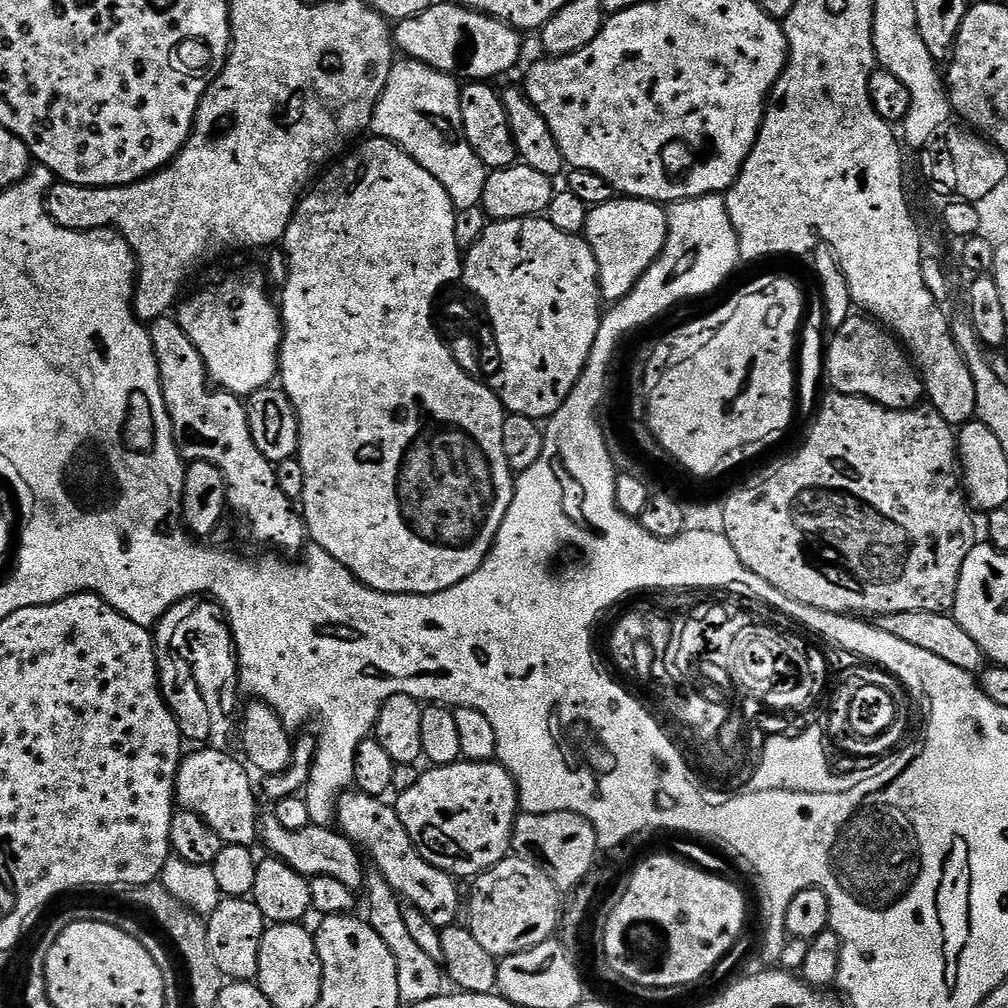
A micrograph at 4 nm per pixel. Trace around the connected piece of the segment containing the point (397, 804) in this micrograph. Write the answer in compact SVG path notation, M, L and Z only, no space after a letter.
M457 762L421 771L410 790L395 797L394 807L418 854L453 878L475 878L512 852L512 830L518 815L518 793L510 773L499 762Z

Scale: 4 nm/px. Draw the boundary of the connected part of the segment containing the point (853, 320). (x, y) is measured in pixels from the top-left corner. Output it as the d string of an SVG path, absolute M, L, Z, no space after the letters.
M860 314L849 315L842 326L835 329L832 341L826 344L826 380L835 391L845 392L847 396L863 396L884 408L915 408L925 399L924 381L907 351L891 331L885 330L875 319Z

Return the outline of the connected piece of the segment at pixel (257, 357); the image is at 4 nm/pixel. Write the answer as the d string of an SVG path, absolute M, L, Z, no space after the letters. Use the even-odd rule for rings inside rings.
M240 272L237 276L228 276L221 284L212 284L192 297L181 299L175 309L174 318L180 328L194 342L194 350L208 371L209 381L217 389L232 392L238 397L247 398L258 390L269 387L277 379L280 366L280 339L284 337L282 321L277 305L268 297L266 276L260 272Z

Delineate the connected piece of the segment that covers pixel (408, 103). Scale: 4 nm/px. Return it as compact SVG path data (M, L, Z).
M397 59L390 70L386 90L382 90L382 98L372 115L370 132L373 137L397 144L407 156L418 162L418 166L422 166L422 170L434 174L434 178L442 182L446 194L450 194L452 205L457 210L470 210L481 207L480 199L488 181L489 169L485 168L478 154L470 150L470 142L466 142L464 137L460 89L457 77L447 76L445 72L434 70L417 60Z

